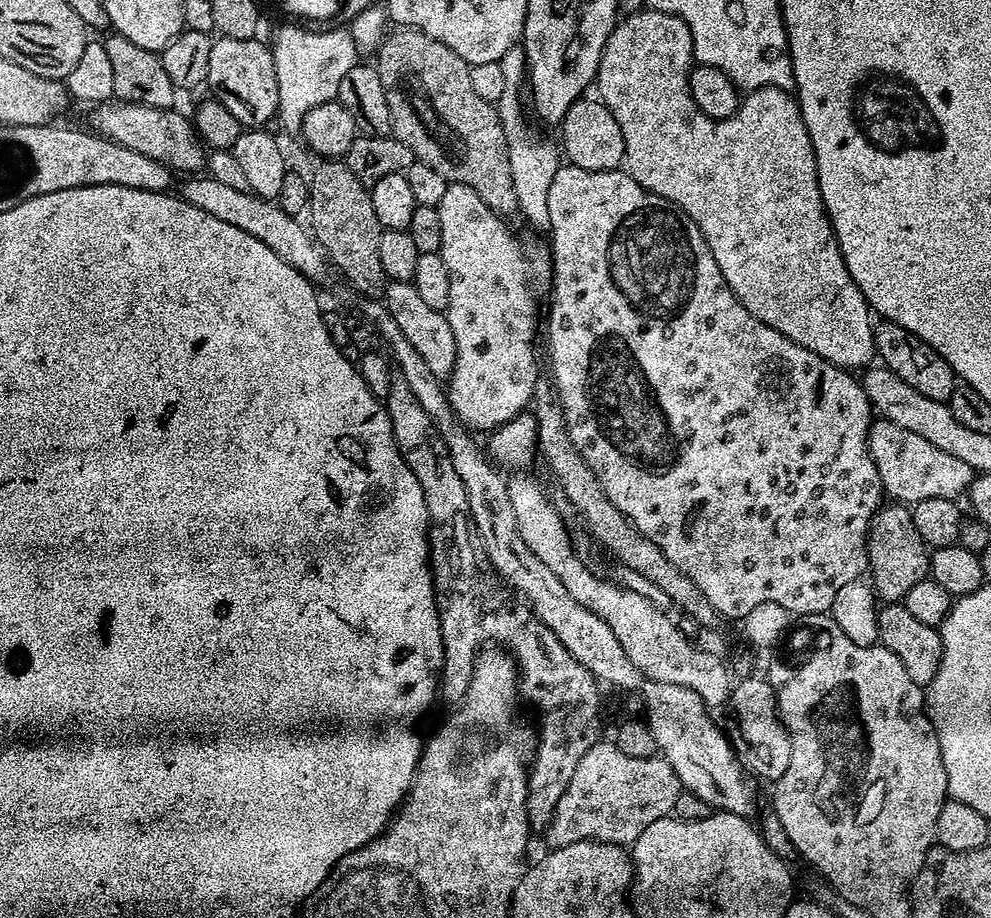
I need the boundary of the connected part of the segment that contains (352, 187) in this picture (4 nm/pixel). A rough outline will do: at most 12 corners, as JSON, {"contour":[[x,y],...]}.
{"contour":[[340,158],[312,172],[310,231],[364,298],[388,285],[372,193]]}

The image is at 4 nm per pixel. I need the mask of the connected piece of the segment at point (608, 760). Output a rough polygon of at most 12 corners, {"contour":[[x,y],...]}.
{"contour":[[582,754],[546,826],[552,848],[631,846],[682,790],[659,754]]}

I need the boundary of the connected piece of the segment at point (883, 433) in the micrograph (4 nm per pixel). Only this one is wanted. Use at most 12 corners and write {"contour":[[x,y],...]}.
{"contour":[[877,419],[868,453],[885,493],[908,506],[956,500],[966,462]]}

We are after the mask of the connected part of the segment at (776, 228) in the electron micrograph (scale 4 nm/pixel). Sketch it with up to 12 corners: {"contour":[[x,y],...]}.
{"contour":[[624,16],[594,88],[628,175],[754,318],[845,370],[874,316],[795,95],[725,120],[690,26]]}

